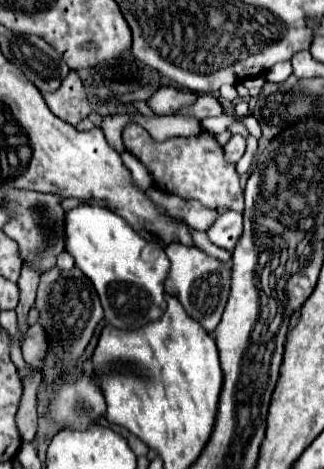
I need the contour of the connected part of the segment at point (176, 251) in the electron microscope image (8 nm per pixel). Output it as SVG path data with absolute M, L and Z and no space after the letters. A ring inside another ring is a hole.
M170 244L166 246L166 254L172 262L170 268L170 276L166 280L166 292L170 296L176 296L180 300L180 304L184 306L186 314L200 322L202 328L212 334L214 328L220 322L220 316L224 312L224 306L228 302L228 294L230 294L230 266L222 264L220 260L208 256L206 252L202 252L200 248L188 248L182 244Z

